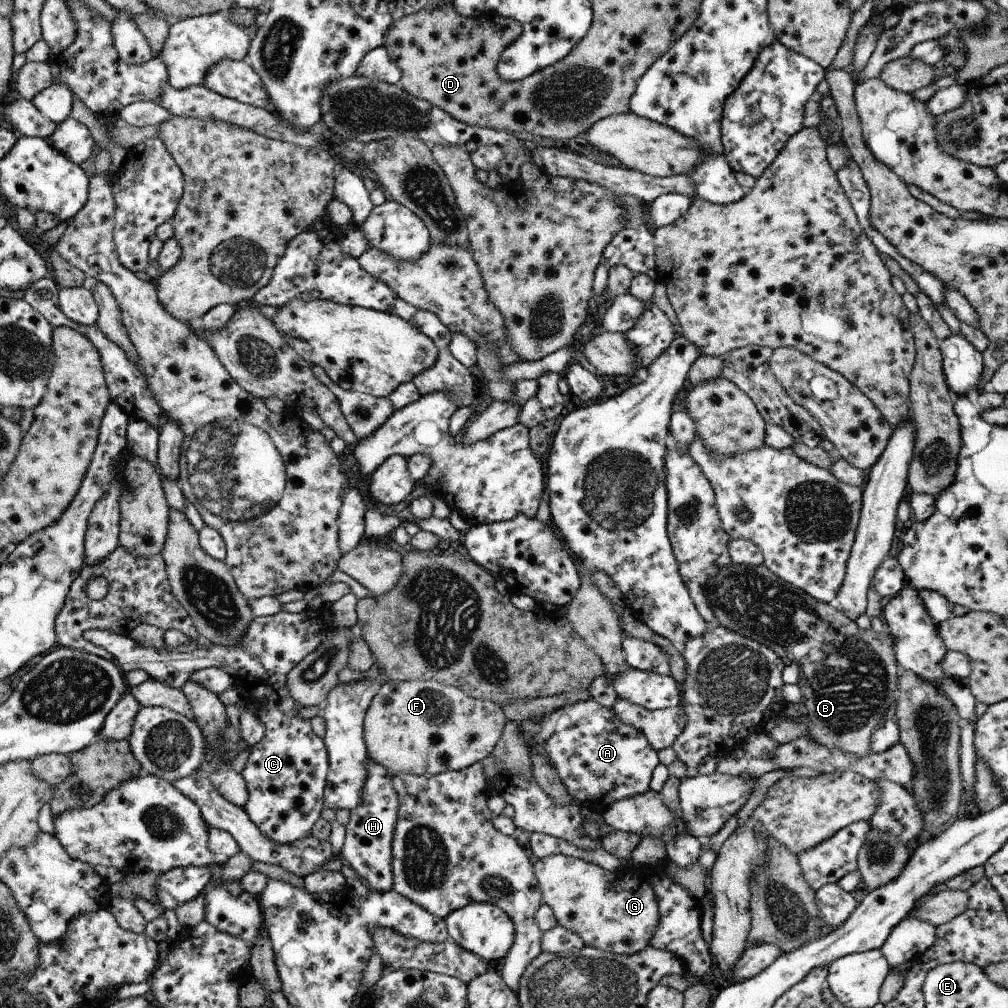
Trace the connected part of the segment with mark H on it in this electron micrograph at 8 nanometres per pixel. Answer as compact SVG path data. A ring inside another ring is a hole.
M368 759L368 780L364 784L363 804L350 811L350 821L345 827L345 842L340 858L356 870L370 891L387 893L393 890L392 838L398 822L398 794L392 786L392 775L384 766Z

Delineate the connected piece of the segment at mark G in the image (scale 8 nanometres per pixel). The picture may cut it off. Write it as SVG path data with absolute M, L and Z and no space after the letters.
M565 855L540 858L534 864L543 902L551 907L558 925L578 934L585 946L615 955L636 954L650 945L650 938L660 922L656 894L650 886L651 876L658 868L605 871Z

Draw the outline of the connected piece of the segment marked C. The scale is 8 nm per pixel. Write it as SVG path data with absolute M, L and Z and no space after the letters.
M322 604L318 608L306 608L299 613L280 611L272 616L255 617L238 646L218 646L200 637L196 648L190 653L166 650L166 647L160 650L146 648L146 646L136 644L136 640L132 640L130 636L116 634L110 630L92 629L86 632L86 638L92 644L110 652L116 660L115 664L119 665L124 674L133 670L143 670L152 680L160 680L162 684L175 689L181 689L191 678L192 672L200 669L214 667L227 672L242 691L243 702L253 700L258 705L257 717L266 727L262 740L251 747L248 762L242 770L242 776L247 781L250 793L244 810L252 822L262 830L264 836L270 836L270 840L274 840L276 844L294 844L296 840L308 838L321 818L322 808L325 806L324 792L327 786L327 772L330 770L330 757L323 739L314 734L310 720L300 715L302 706L290 696L286 688L286 676L290 674L292 668L298 666L311 652L314 652L333 629L334 622L330 618L330 604Z

